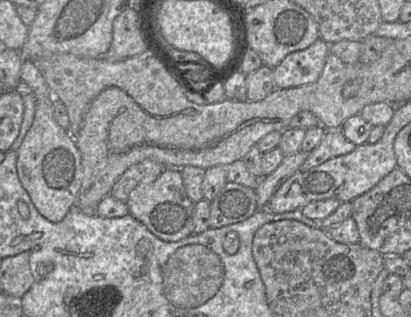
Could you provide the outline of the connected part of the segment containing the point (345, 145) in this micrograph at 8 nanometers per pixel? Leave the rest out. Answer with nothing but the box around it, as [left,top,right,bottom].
[299,129,356,171]

